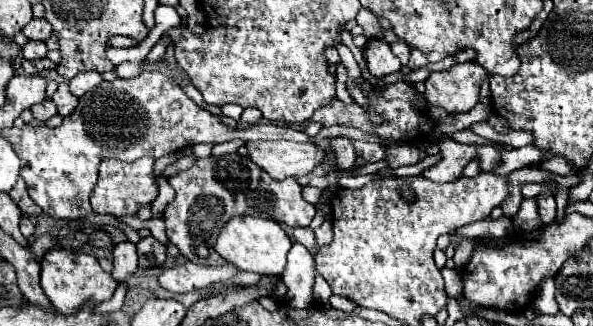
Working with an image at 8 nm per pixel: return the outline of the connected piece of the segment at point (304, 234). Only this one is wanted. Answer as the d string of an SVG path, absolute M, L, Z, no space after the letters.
M295 227L293 237L295 237L295 241L299 241L301 245L305 245L307 249L315 245L315 235L313 235L313 229L311 229L311 227Z

